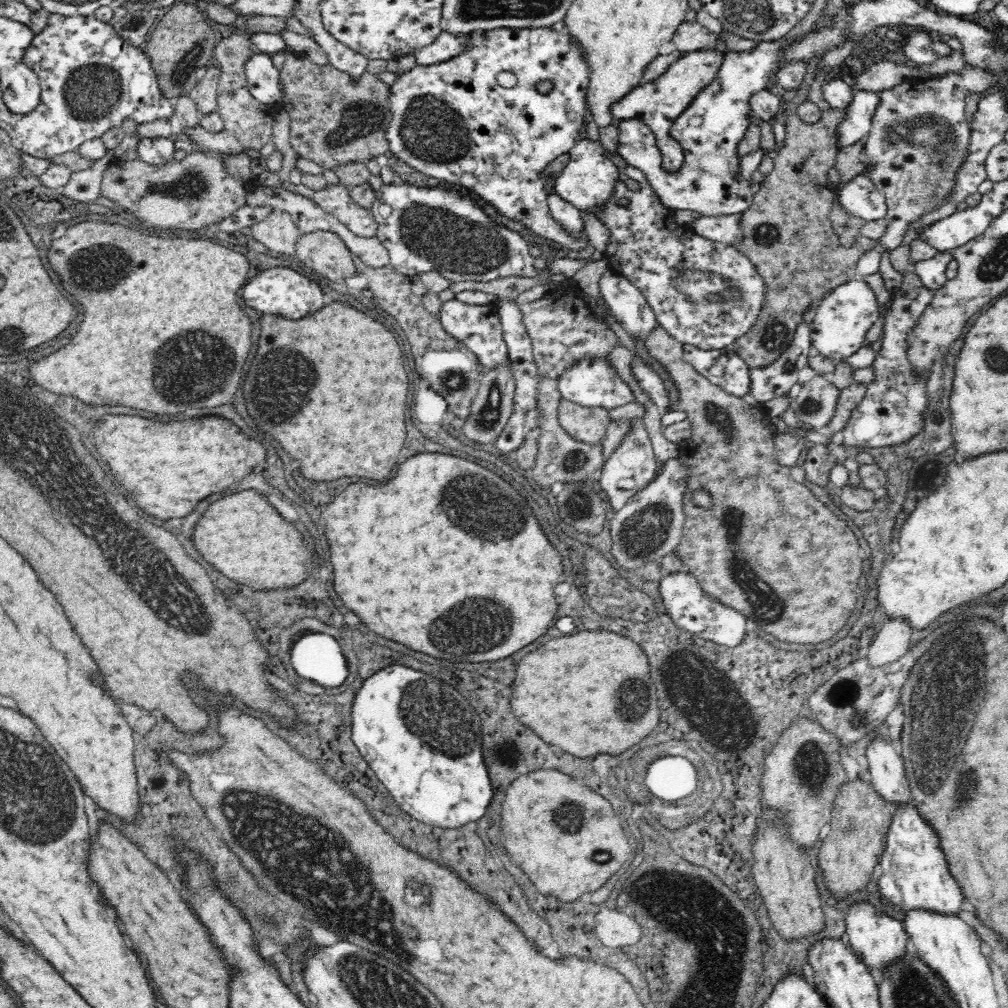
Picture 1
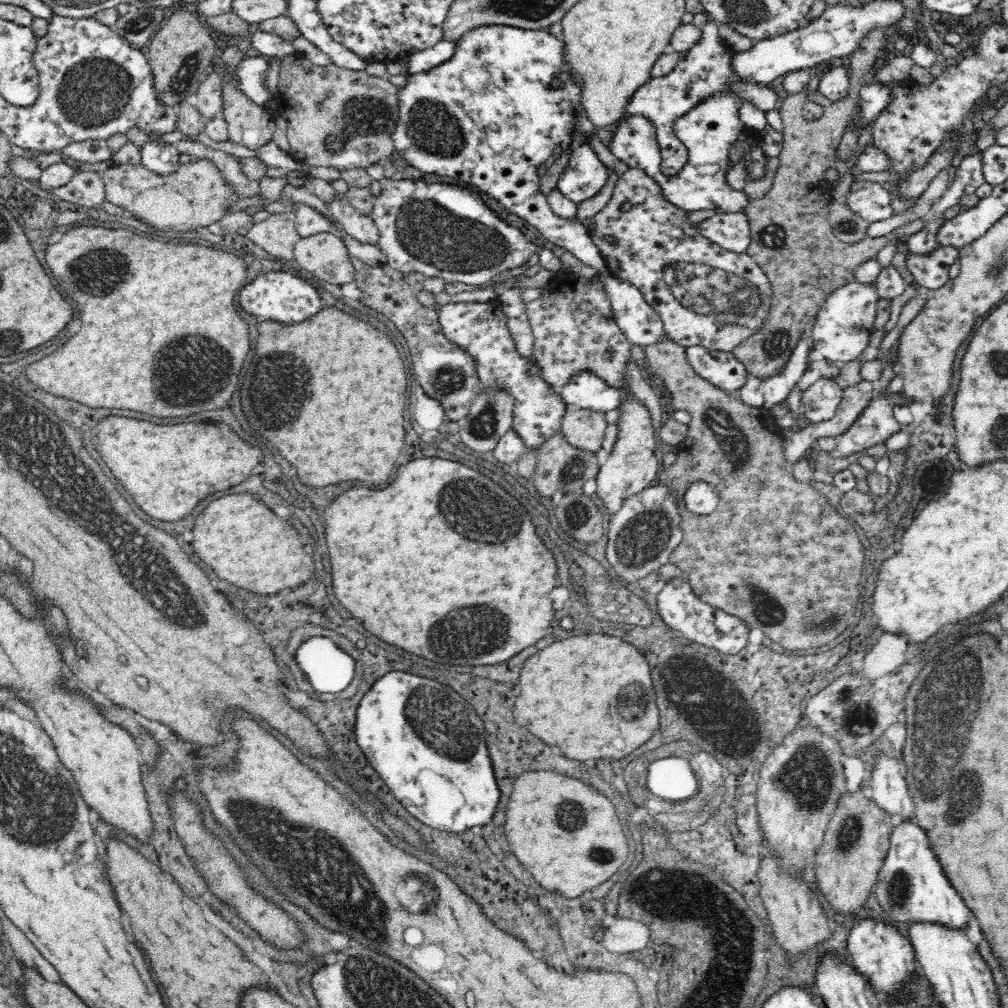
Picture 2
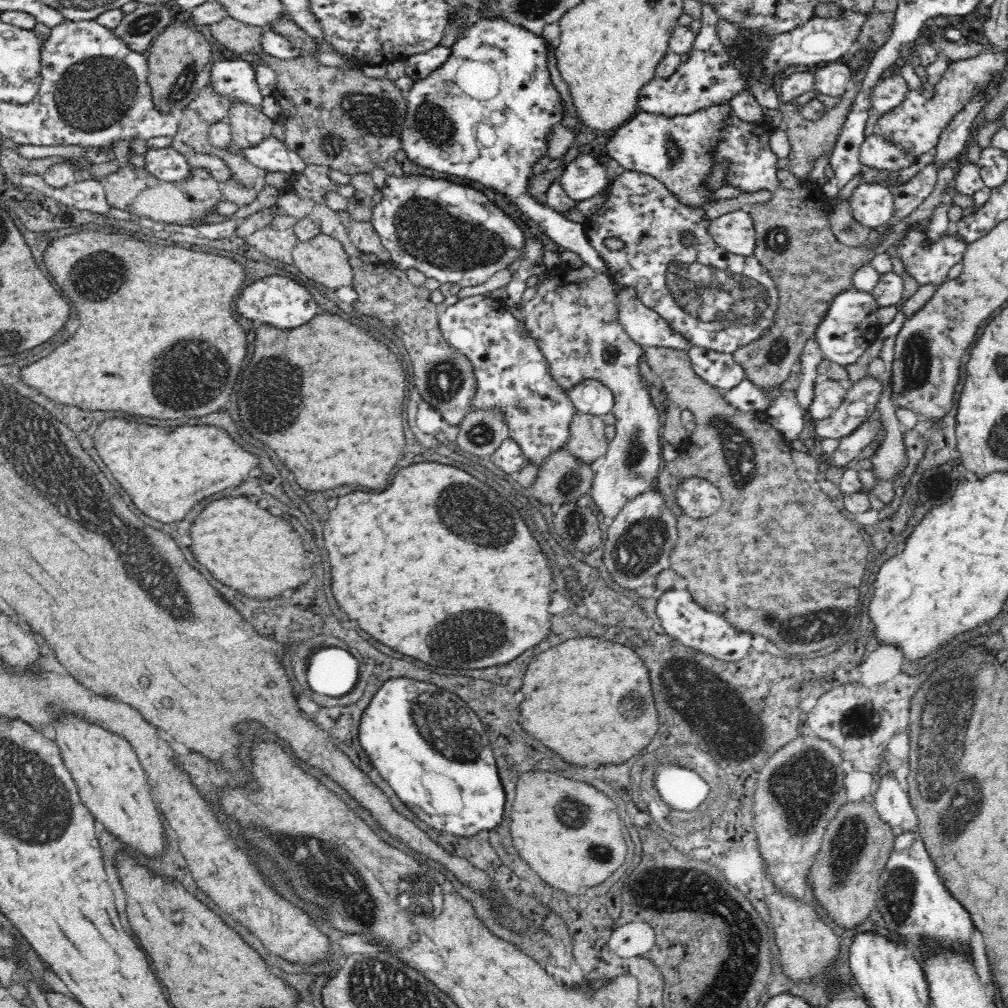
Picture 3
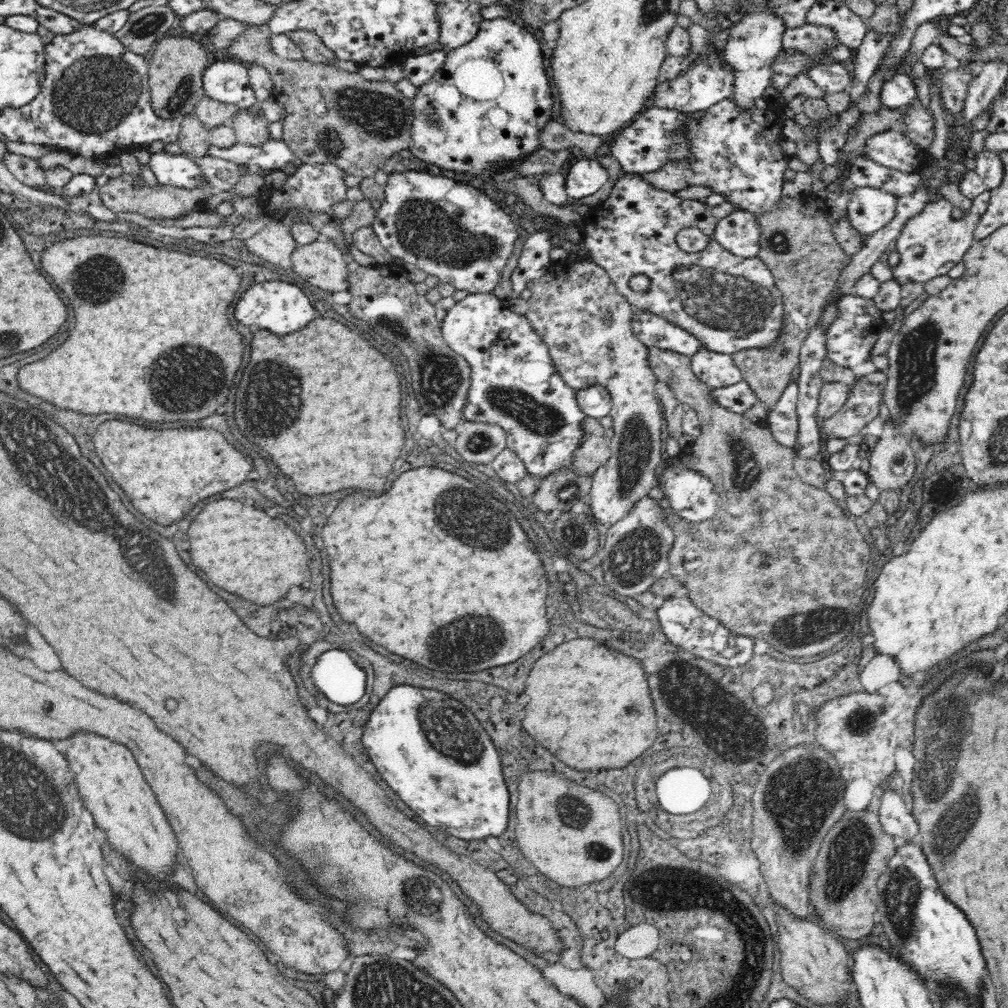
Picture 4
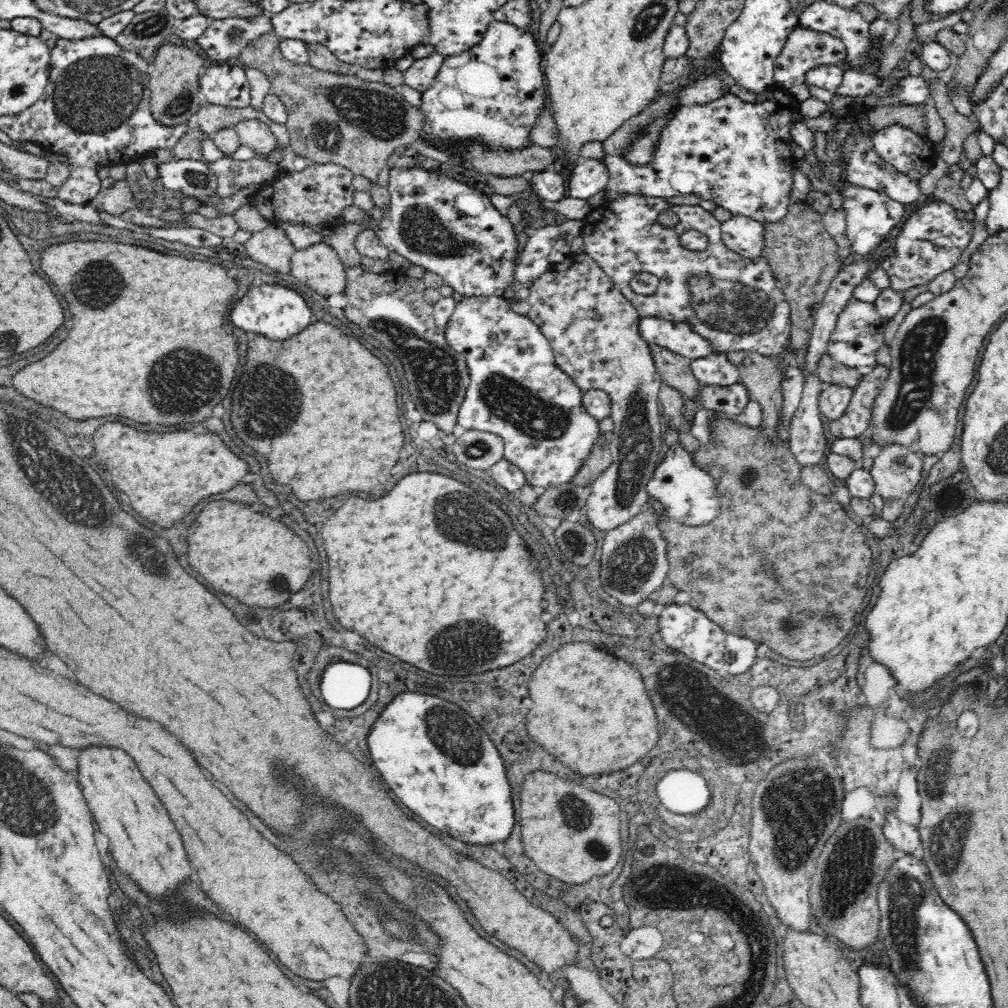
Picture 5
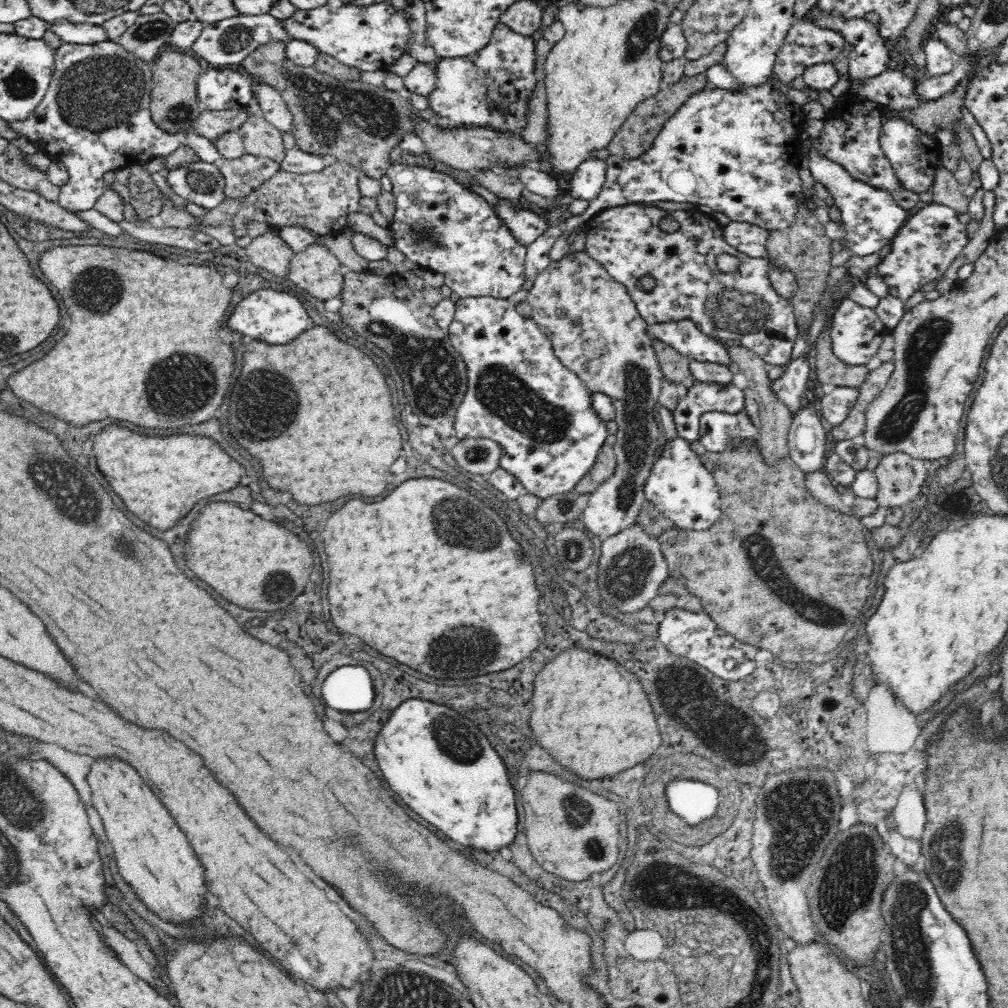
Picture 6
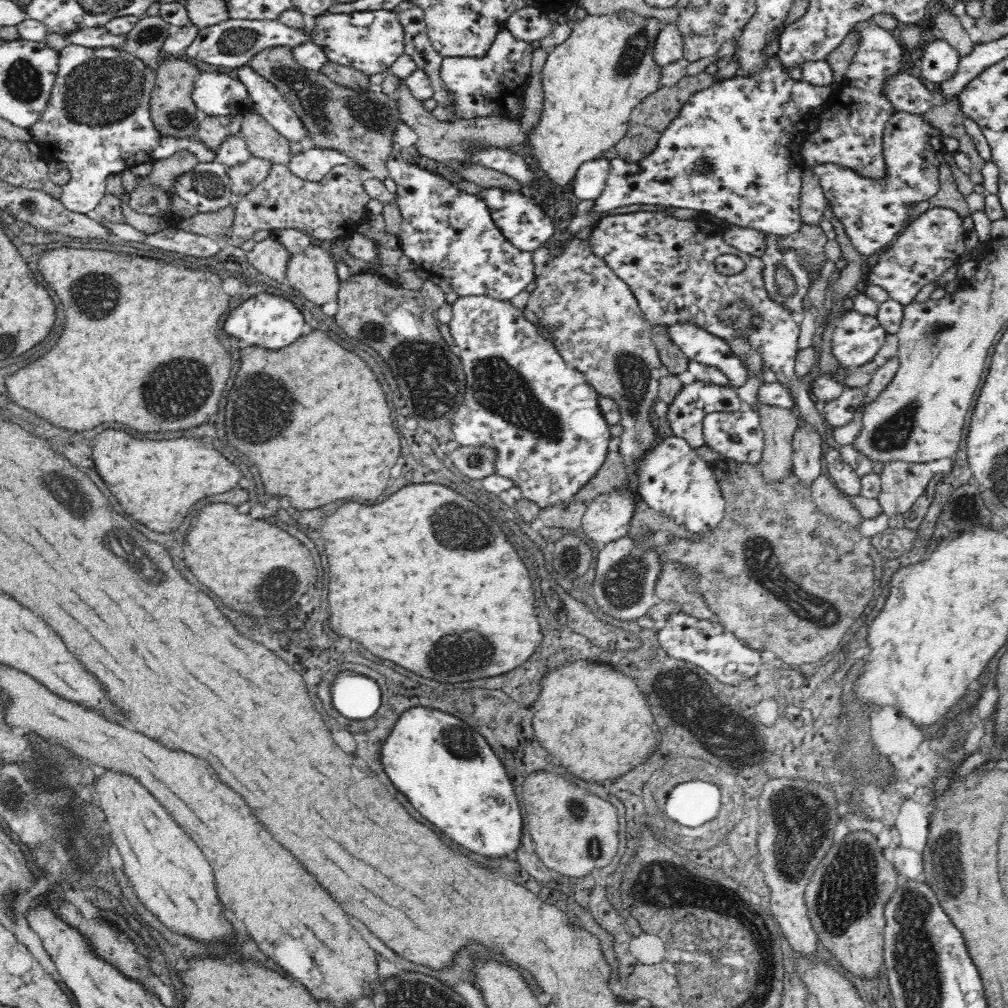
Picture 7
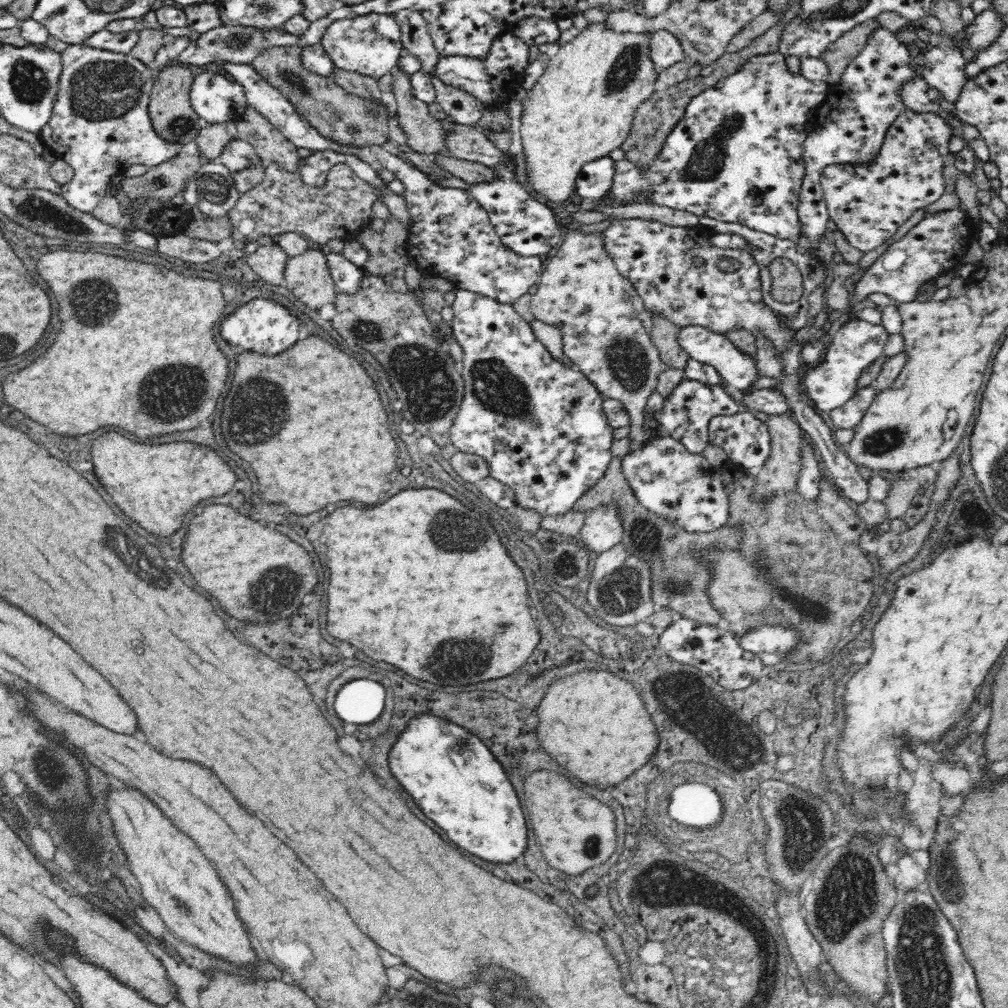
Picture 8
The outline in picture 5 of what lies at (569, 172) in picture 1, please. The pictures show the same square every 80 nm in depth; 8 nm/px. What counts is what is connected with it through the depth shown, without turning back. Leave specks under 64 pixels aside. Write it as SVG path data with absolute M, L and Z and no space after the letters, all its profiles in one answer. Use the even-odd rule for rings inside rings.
M580 156L572 170L568 190L572 198L586 200L604 190L606 182L608 182L608 169L602 159Z

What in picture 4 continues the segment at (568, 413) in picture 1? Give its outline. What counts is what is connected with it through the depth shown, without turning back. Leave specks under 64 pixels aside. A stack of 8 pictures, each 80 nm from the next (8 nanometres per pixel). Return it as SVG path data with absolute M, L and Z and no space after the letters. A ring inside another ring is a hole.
M586 417L583 422L585 439L573 454L572 469L576 475L592 478L601 466L604 466L611 455L609 442L611 439L604 434L605 428L599 419Z

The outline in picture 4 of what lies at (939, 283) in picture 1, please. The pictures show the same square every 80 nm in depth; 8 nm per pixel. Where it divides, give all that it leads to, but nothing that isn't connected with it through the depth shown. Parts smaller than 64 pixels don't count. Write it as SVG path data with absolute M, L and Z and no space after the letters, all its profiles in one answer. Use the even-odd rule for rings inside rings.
M982 192L972 201L970 214L962 219L952 217L953 204L946 200L927 203L922 212L906 221L898 234L897 245L890 268L894 280L899 286L909 283L926 283L937 276L946 275L956 264L963 261L966 251L975 241L974 235L983 214L988 208L990 193Z

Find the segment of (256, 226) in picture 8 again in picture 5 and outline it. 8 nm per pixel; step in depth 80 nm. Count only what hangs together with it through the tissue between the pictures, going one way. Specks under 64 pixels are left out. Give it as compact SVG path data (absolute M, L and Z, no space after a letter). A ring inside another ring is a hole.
M314 163L300 172L280 172L257 189L249 204L270 223L305 225L318 231L320 228L334 229L344 222L344 208L354 205L354 176L349 168L336 163Z

